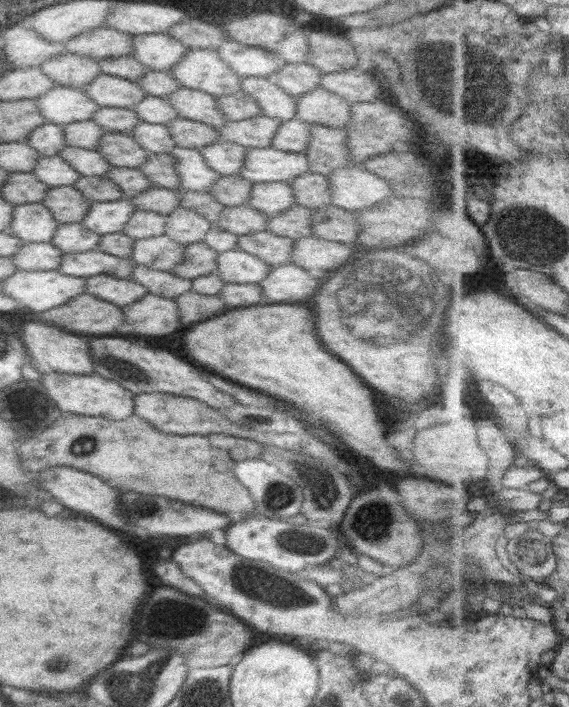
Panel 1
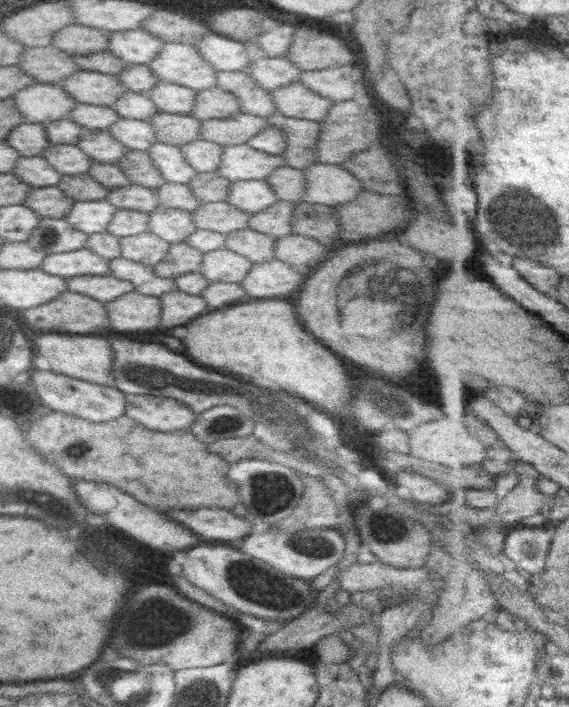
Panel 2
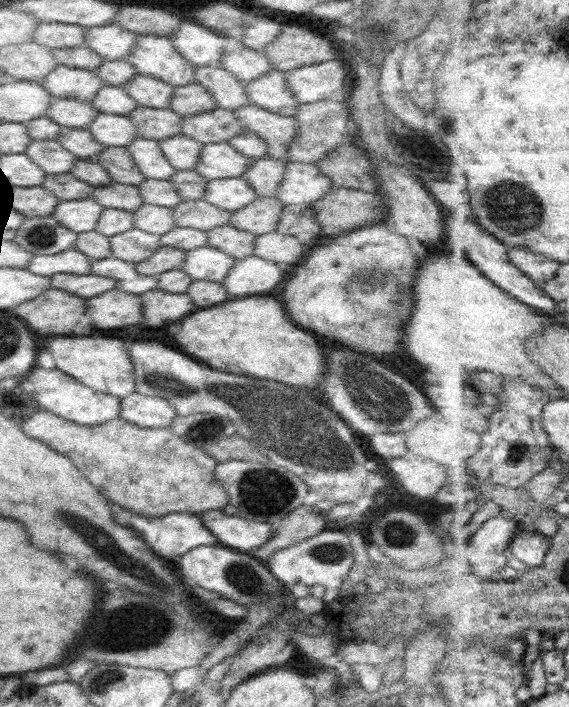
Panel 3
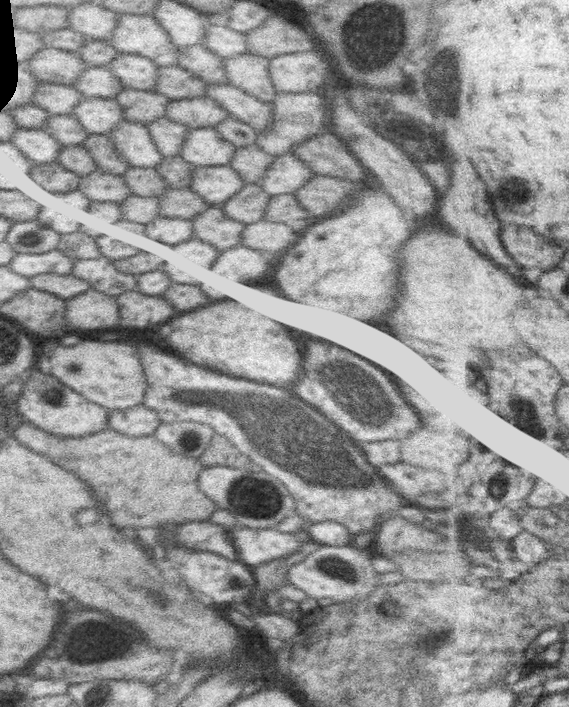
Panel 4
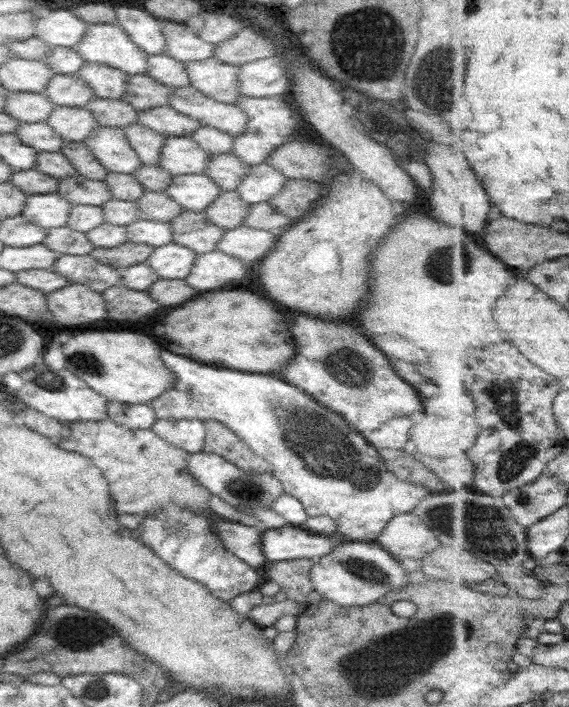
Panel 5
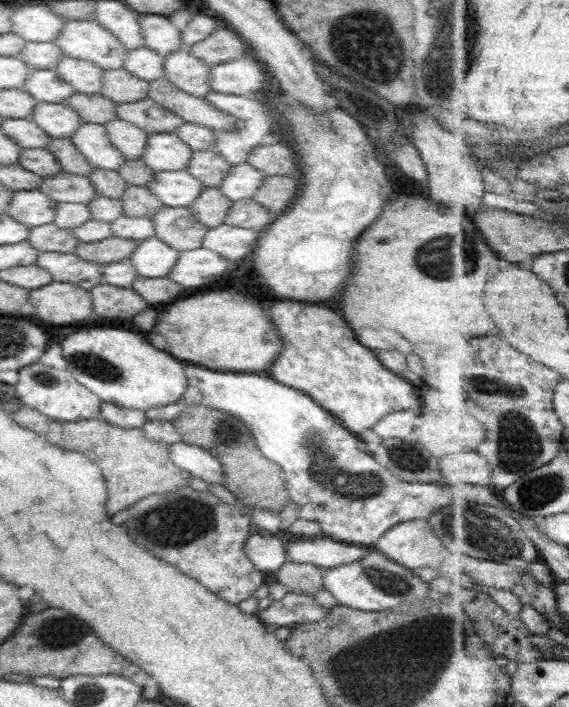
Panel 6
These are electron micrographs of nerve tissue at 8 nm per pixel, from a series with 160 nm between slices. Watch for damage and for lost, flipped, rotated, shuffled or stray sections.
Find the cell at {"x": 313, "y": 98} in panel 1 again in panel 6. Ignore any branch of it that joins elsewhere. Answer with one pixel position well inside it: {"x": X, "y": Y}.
{"x": 190, "y": 76}

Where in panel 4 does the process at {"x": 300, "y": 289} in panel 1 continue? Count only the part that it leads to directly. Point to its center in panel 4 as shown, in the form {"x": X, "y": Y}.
{"x": 236, "y": 266}

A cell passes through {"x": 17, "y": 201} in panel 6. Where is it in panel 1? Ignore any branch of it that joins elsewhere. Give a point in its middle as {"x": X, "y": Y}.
{"x": 102, "y": 219}

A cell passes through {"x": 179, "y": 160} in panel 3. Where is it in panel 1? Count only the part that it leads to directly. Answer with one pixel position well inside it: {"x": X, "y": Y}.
{"x": 225, "y": 158}

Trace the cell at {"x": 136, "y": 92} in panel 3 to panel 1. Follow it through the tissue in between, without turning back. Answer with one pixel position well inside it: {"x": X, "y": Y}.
{"x": 190, "y": 104}

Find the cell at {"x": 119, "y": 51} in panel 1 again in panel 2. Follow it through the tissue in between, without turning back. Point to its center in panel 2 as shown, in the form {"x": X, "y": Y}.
{"x": 73, "y": 39}

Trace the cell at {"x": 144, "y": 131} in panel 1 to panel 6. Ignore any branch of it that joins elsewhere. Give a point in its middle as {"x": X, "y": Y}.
{"x": 58, "y": 121}

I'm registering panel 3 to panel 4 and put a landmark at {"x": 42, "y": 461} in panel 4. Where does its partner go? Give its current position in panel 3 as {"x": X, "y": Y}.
{"x": 50, "y": 447}

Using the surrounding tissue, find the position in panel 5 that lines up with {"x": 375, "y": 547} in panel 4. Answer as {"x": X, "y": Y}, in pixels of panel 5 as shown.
{"x": 380, "y": 538}

